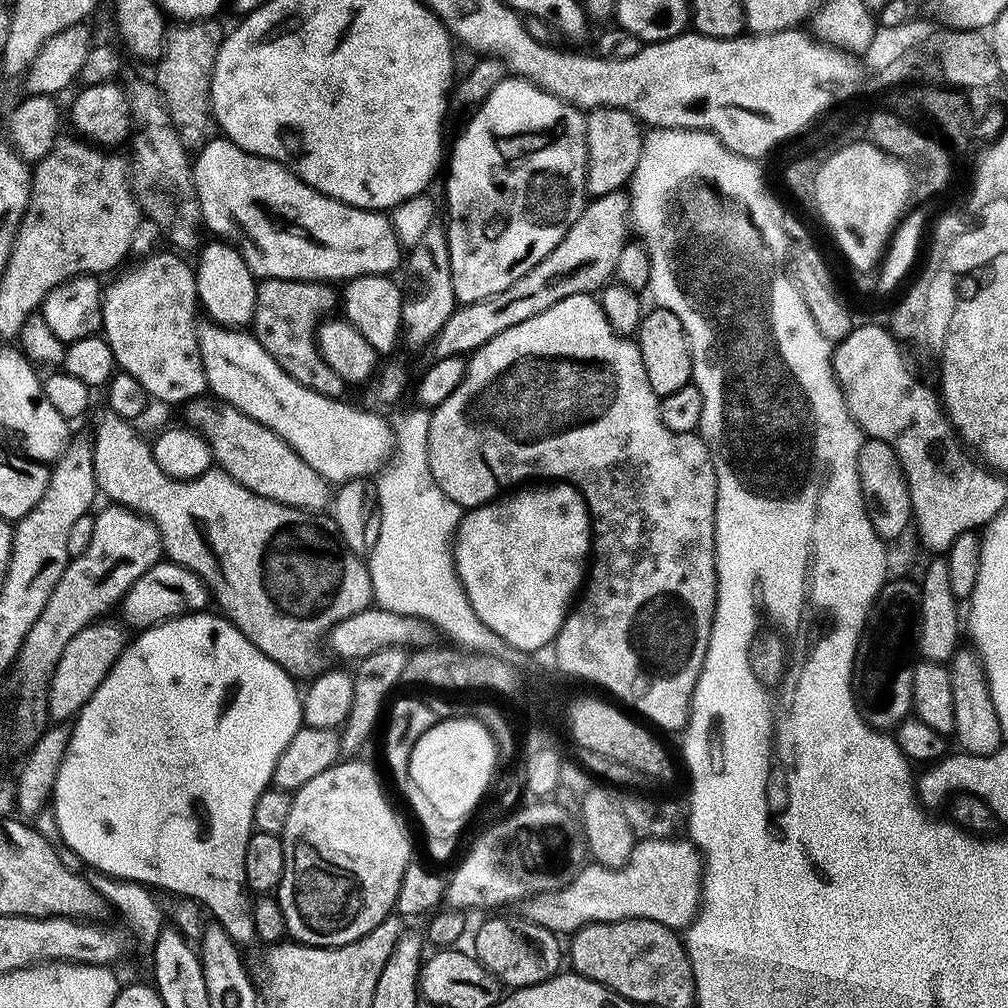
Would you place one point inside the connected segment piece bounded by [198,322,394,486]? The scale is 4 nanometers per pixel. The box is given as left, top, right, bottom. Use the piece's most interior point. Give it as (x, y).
(342, 442)

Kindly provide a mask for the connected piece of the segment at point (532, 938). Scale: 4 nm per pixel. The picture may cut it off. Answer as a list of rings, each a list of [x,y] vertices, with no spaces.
[[[492,914],[488,921],[476,932],[476,948],[474,955],[490,974],[500,979],[505,989],[515,990],[541,984],[561,971],[562,960],[561,937],[551,932],[546,926],[535,924],[527,918],[511,920],[504,914]]]

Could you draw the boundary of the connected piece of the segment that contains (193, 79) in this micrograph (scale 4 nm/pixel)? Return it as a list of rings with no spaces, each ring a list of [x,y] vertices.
[[[209,18],[180,22],[169,27],[164,55],[155,65],[154,83],[160,89],[164,105],[178,130],[178,138],[182,138],[185,148],[189,150],[202,149],[218,136],[216,115],[212,112],[212,71],[220,43],[226,35],[226,28],[218,21]]]

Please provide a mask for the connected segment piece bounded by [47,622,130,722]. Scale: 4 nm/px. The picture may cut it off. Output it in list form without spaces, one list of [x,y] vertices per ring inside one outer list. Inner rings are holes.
[[[93,622],[82,629],[70,642],[66,642],[66,650],[62,650],[62,658],[52,675],[52,682],[48,685],[48,715],[53,721],[68,722],[80,711],[82,705],[102,686],[106,674],[118,662],[124,653],[130,636],[123,623],[104,624]]]

